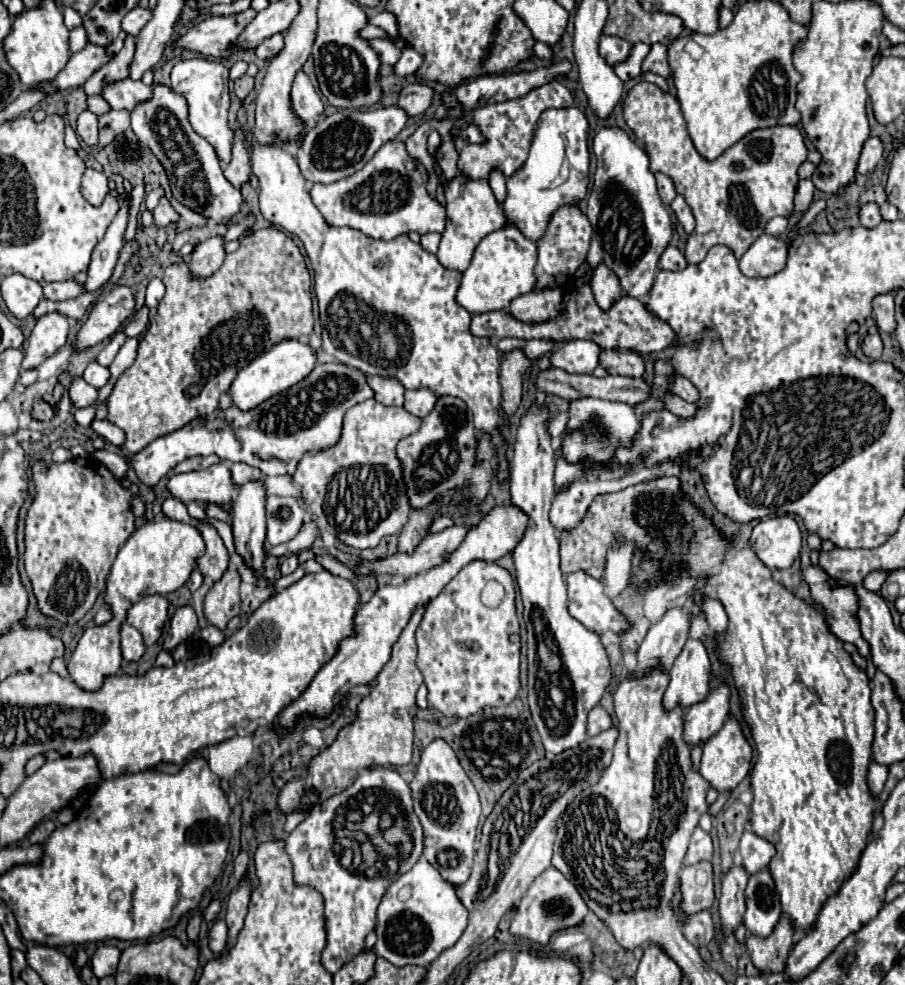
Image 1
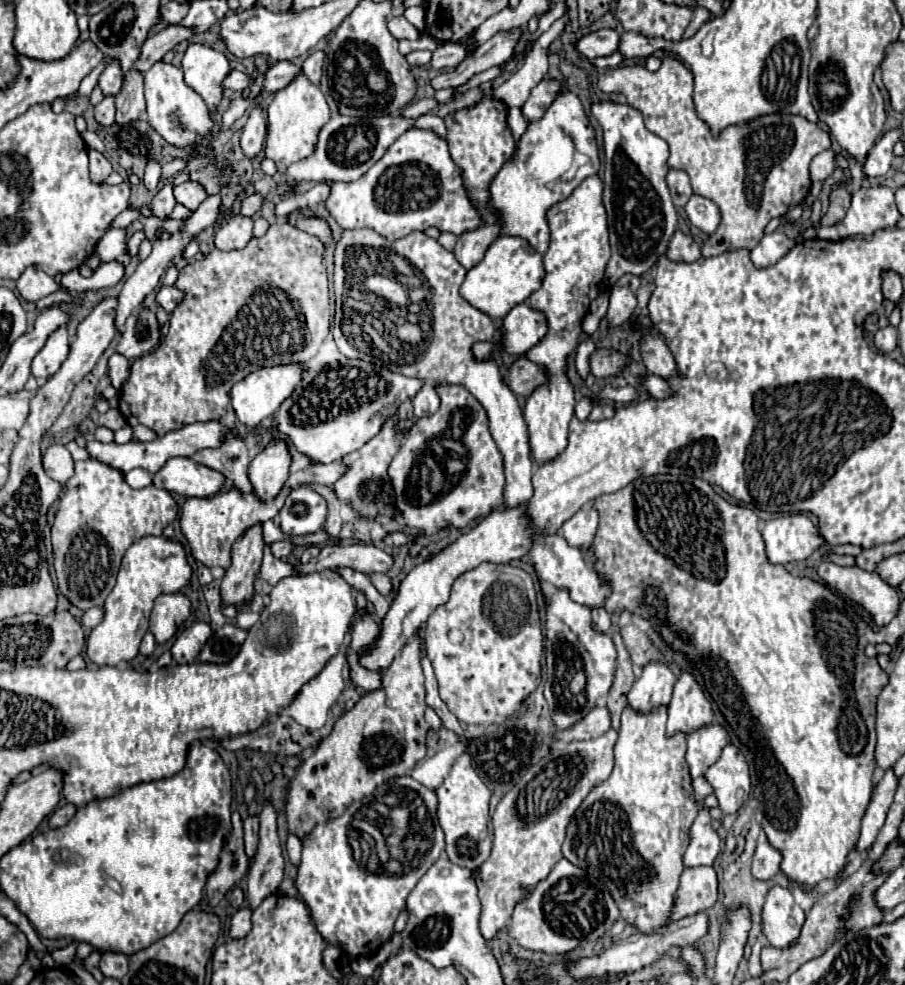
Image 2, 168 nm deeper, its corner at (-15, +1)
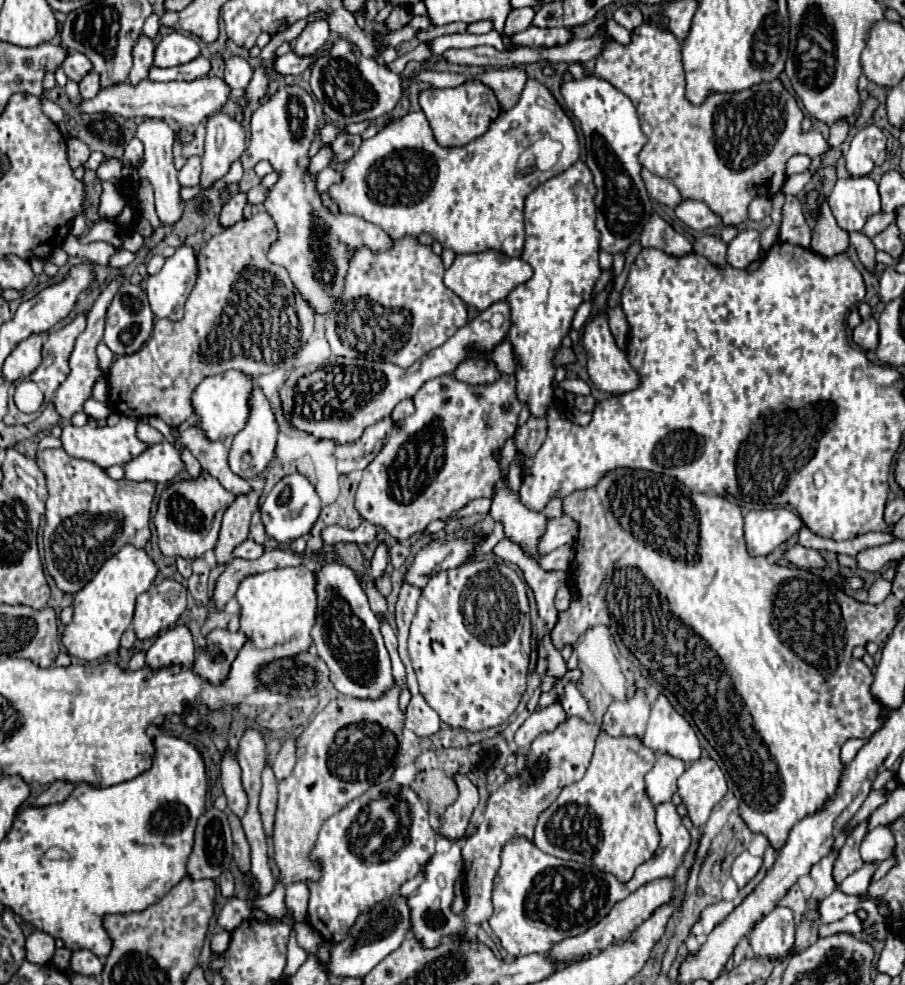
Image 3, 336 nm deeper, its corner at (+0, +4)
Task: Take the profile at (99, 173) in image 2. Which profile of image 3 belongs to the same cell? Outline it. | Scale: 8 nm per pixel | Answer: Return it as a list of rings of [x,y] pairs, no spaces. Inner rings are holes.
[[[76,137],[66,139],[66,147],[68,147],[68,161],[70,161],[72,169],[76,169],[76,167],[80,167],[80,165],[84,165],[88,161],[90,149],[80,139],[76,139]]]

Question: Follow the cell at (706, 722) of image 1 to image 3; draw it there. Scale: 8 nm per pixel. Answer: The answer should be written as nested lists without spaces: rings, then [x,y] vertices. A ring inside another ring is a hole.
[[[660,755],[654,767],[646,773],[646,797],[654,803],[654,807],[670,801],[676,793],[676,781],[686,771],[686,765],[680,759],[672,759],[670,755]]]

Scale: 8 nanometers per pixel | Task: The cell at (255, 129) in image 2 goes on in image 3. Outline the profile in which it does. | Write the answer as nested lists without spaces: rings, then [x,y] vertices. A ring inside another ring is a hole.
[[[228,57],[224,59],[224,81],[232,87],[232,101],[240,101],[244,95],[244,87],[252,77],[252,69],[244,57]]]

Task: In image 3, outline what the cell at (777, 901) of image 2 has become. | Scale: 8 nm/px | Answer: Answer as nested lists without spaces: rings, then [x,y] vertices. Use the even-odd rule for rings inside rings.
[[[776,907],[758,921],[750,933],[750,947],[756,957],[780,959],[794,947],[794,917],[788,907]]]

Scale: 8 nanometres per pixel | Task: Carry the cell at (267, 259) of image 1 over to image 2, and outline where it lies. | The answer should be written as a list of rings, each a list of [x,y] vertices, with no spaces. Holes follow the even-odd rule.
[[[279,220],[269,226],[265,236],[251,238],[243,250],[211,250],[203,260],[181,268],[175,286],[185,298],[173,310],[167,334],[153,352],[133,360],[131,374],[119,390],[119,410],[127,424],[143,424],[163,436],[193,422],[219,420],[231,404],[231,386],[253,370],[267,364],[309,362],[331,326],[327,274],[321,254],[323,244],[319,238]]]

